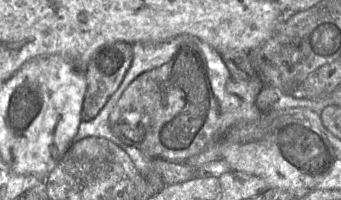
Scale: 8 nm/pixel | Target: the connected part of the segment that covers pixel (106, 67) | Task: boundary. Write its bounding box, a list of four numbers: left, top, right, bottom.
[81,42,133,119]

